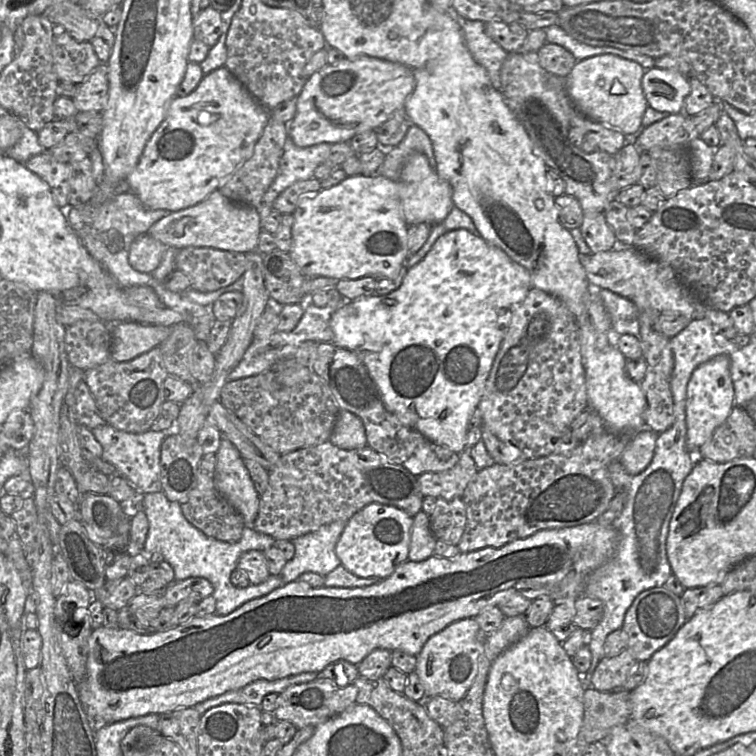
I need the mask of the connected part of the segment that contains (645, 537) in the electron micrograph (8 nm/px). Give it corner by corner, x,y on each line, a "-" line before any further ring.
685,407
685,416
684,416
683,435
682,435
682,433
679,433
679,428
677,428
676,422
677,422
677,418
675,419
673,426
671,426
668,430
666,430
665,432
658,435
653,459
650,462
650,464
641,473
639,473
635,476
628,474
625,471
625,469
623,468
623,466
621,465
620,461
611,462
608,466
608,471
609,471
611,481
612,481
613,485
615,486
617,492
624,491
626,493
626,502
625,502
625,505
624,505
621,513
618,515
618,517
611,524
618,532
618,544
617,544
616,552
610,560
608,560
602,566
600,566
599,568
594,570
588,576
586,583
585,583
585,587
584,587
584,593
583,593
584,595
589,596
589,597
593,597
593,598
597,598
597,599
601,600
604,604
604,616
603,616
602,620
599,622
599,624
593,630
591,630
589,632
589,648
590,648
591,655
592,655
592,663
591,663
589,670
586,673
582,674
582,676
581,676
582,677
582,683
583,683
585,688
591,687
590,682
591,682
592,674
593,674
595,668
597,667
598,663
600,662
600,660
605,656
604,655
604,643
605,643
606,637
611,632
622,628
626,612
629,609
629,607
632,605
635,598
643,591
649,590
651,588
663,586
665,584
665,582
668,580
668,578
672,575
672,570
671,570
670,563
668,561
667,551
666,551
666,542
667,542
667,537
668,537
668,532
669,532
669,524
670,524
670,520
672,518
676,503
677,503
678,498
680,496
683,482
686,479
686,477
690,474
690,472
692,471
692,469
695,465
695,462
696,462
696,454
698,454
698,450
697,450
697,452
695,452
695,454
691,454
689,452
687,446
686,446
686,435
687,435
686,407

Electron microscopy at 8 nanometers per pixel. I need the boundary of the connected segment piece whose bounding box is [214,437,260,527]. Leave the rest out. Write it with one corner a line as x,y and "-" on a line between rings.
222,437
216,452
214,483
218,491
240,513
245,526
251,526
259,510
259,497
244,459
228,439

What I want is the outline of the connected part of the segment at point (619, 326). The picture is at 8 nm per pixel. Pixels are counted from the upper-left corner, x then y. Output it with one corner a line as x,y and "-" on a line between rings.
600,289
600,298
609,315
612,329
618,334
631,334
639,337
640,309
628,298
608,289

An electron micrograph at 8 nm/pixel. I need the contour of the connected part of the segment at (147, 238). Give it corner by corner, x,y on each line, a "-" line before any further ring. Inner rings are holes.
148,233
141,234
130,245
128,262
138,272
151,273
158,267
168,248

